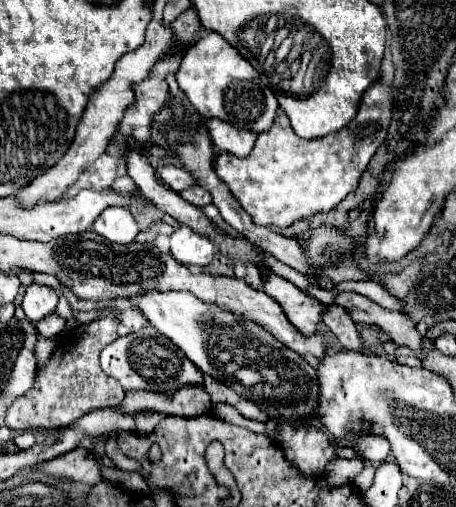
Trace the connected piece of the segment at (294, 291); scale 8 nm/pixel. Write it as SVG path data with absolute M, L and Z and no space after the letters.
M276 274L266 276L264 292L268 296L272 296L282 306L288 320L304 336L310 336L310 334L316 332L318 322L320 322L320 314L324 310L324 306L318 300L310 298L308 294L298 290L292 282L288 282L288 280L284 280L284 278L276 276Z

